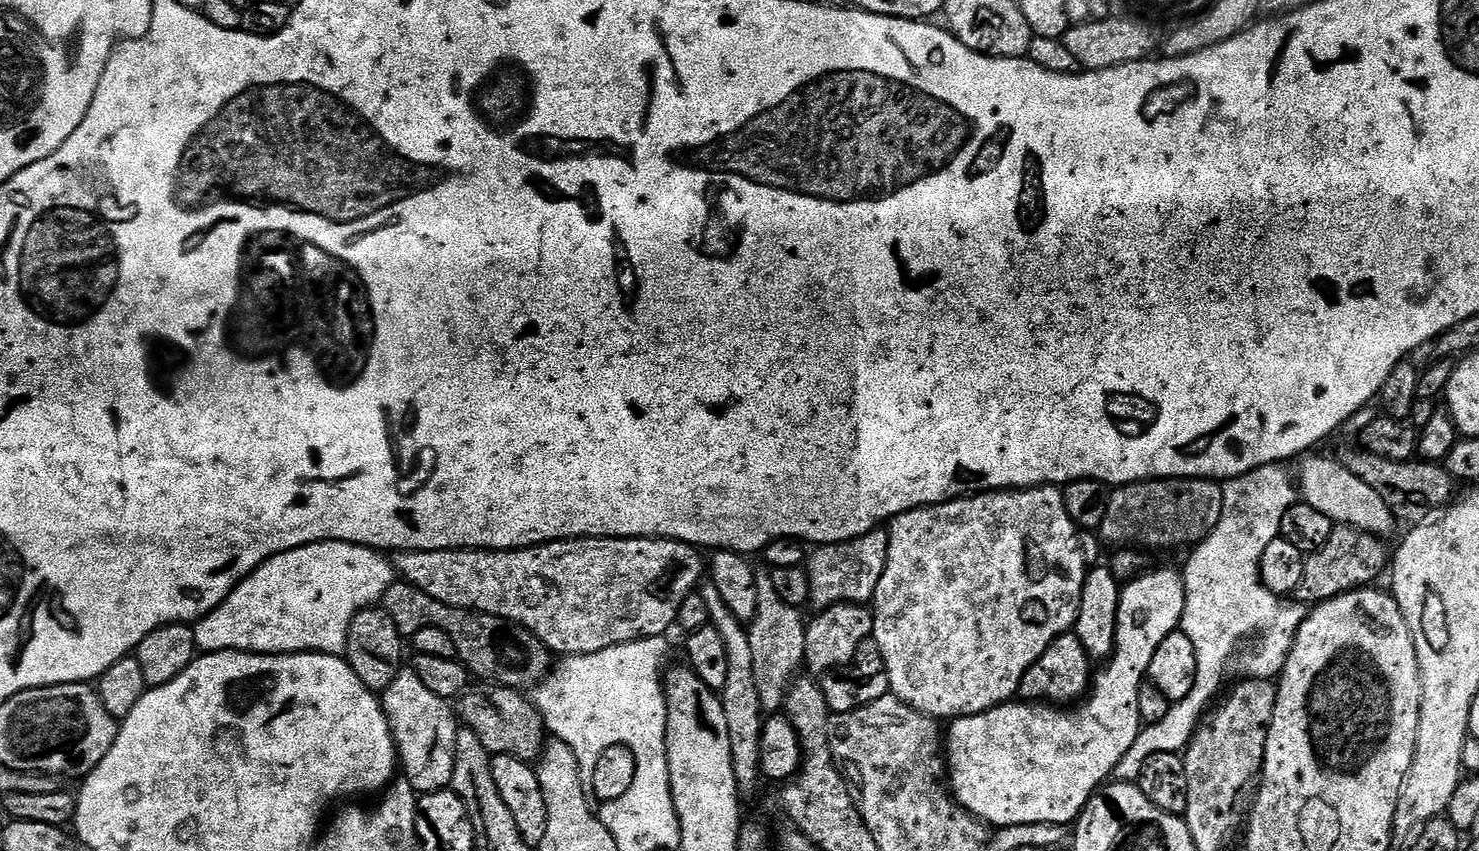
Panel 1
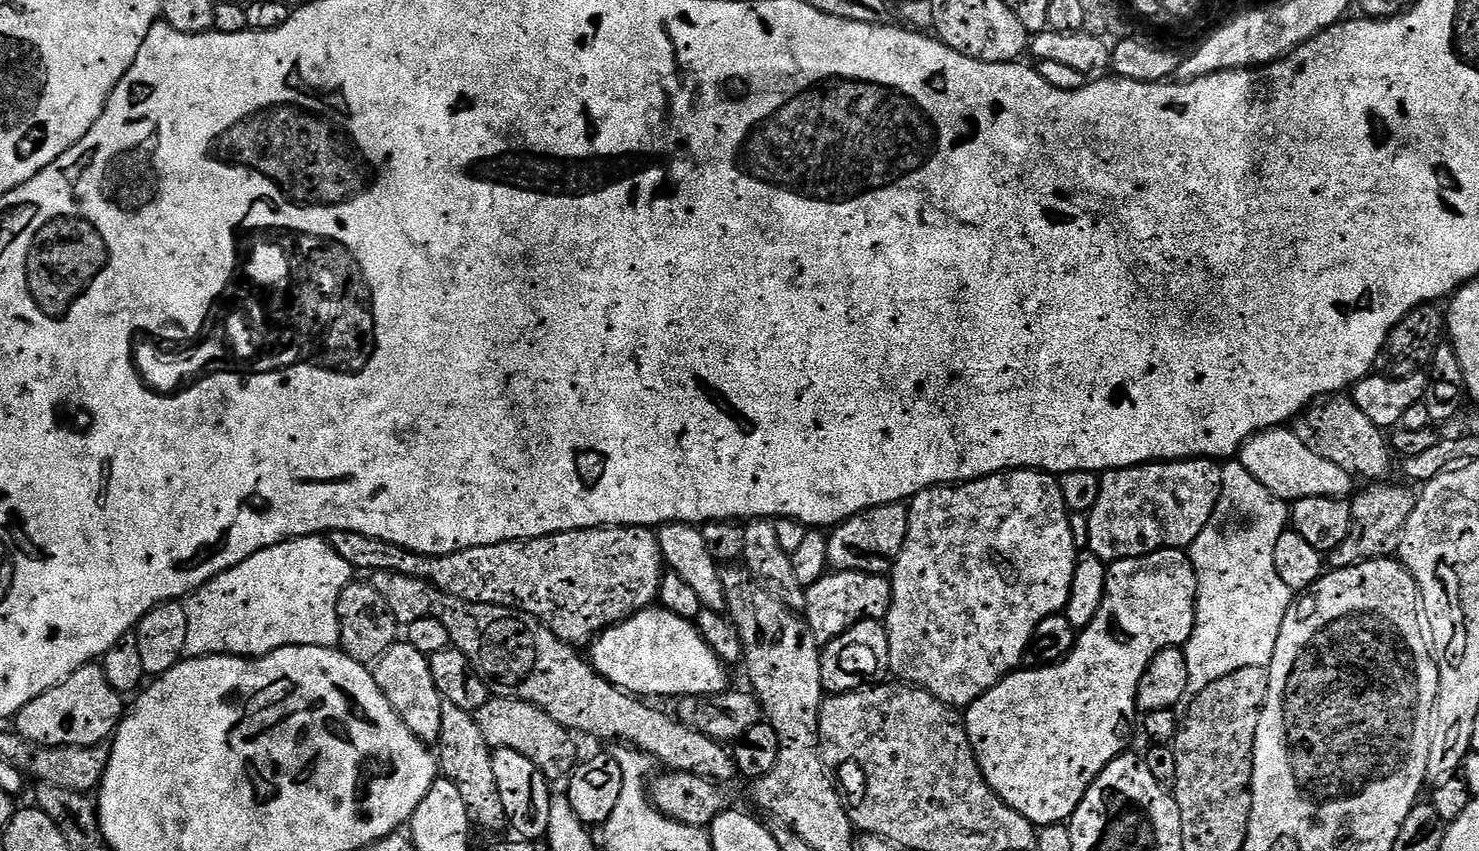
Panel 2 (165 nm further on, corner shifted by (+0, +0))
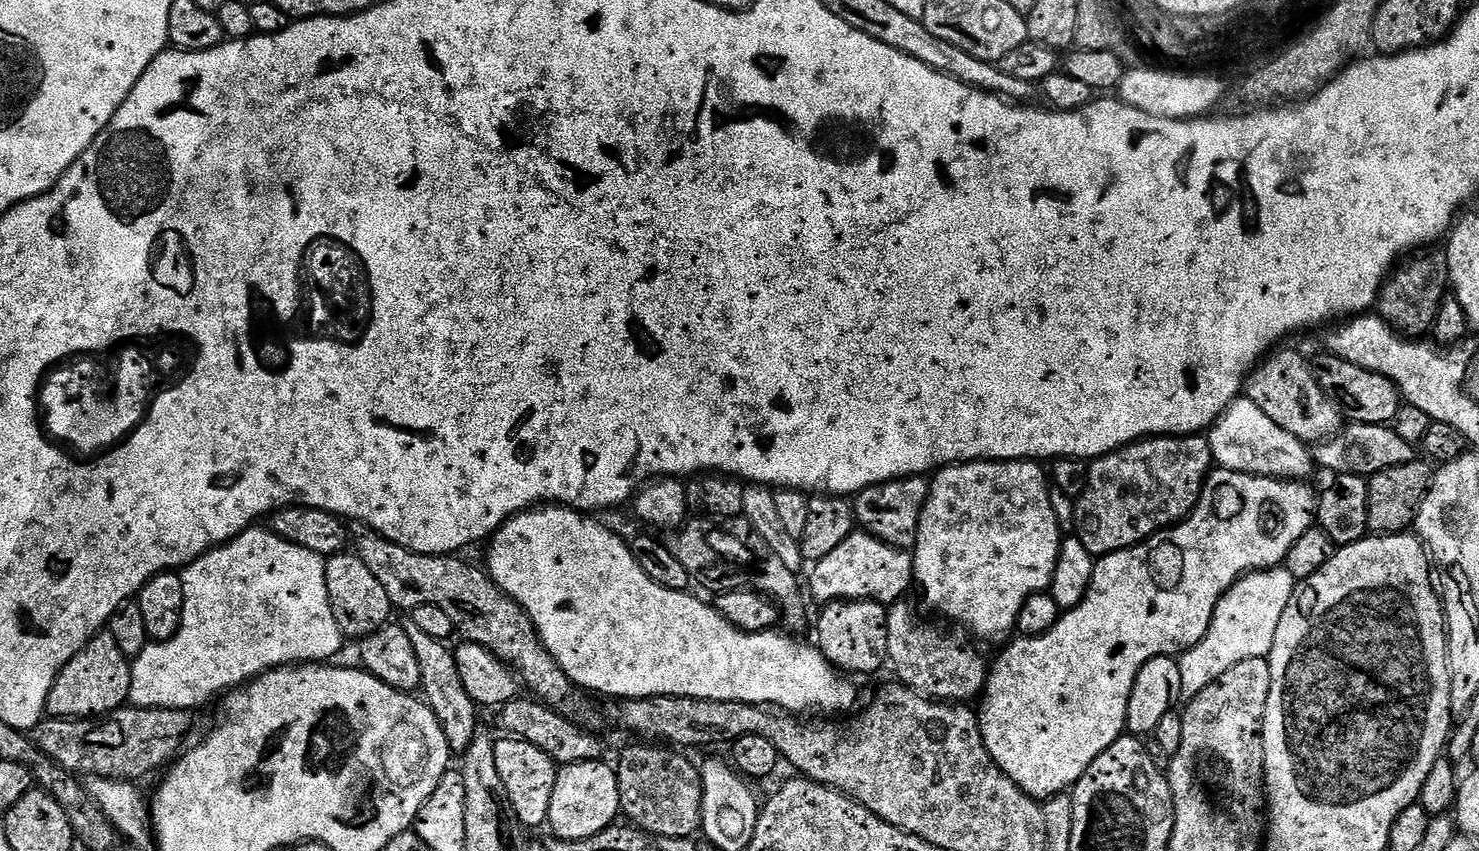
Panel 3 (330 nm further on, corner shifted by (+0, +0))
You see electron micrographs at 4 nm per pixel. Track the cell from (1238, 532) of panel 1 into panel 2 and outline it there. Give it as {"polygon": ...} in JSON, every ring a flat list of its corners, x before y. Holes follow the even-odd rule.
{"polygon":[[1227,461,1221,467,1221,474,1222,486,1220,487,1220,501,1216,503,1212,520,1208,526,1202,530,1202,534,1198,534,1198,538,1193,542,1190,549,1192,569,1196,572,1196,625,1190,634,1188,643,1183,645,1182,648,1184,657,1186,658,1186,670,1188,671,1189,697,1196,696,1202,690,1206,690,1206,686,1210,686,1210,682,1218,682,1218,678,1226,678,1226,674,1234,674,1234,670,1267,668,1274,654,1274,646,1278,646,1278,630,1282,630,1282,622,1286,618,1289,608,1291,608,1294,603,1292,588,1286,586,1286,582,1282,582,1282,578,1278,578,1278,570,1274,566,1274,546,1278,546,1278,538,1282,538,1282,534,1290,524,1289,505,1254,479,1252,475,1240,465,1239,461]]}

